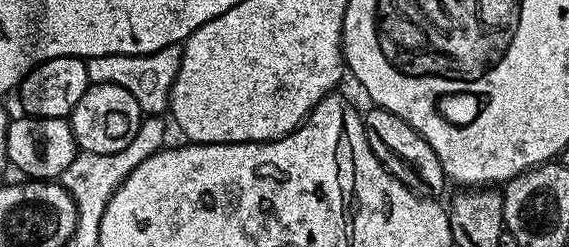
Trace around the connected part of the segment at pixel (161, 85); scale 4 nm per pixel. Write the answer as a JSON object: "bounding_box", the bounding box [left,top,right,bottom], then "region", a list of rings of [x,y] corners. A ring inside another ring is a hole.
{"bounding_box":[87,43,183,116],"region":[[[171,43],[149,55],[123,55],[110,53],[102,57],[87,60],[88,82],[109,83],[118,85],[138,101],[141,112],[145,116],[163,116],[169,110],[172,98],[172,86],[178,77],[178,69],[182,65],[183,46]]]}

